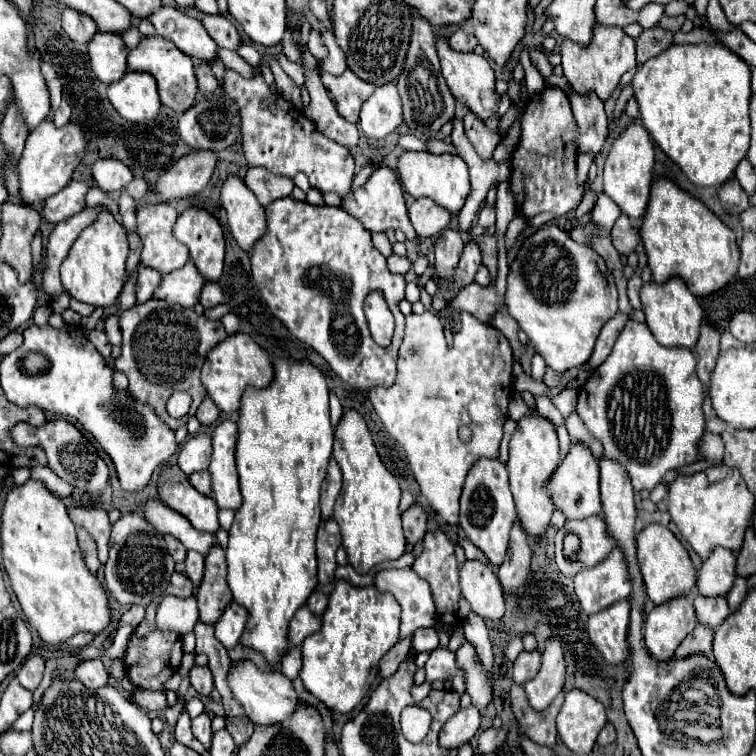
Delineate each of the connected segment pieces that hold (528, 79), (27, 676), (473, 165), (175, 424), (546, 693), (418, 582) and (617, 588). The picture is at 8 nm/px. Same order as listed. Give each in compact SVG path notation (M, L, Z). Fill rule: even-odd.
M523 48L520 53L520 63L525 70L525 82L528 94L532 96L545 88L545 82L540 73L532 66L528 50Z
M31 656L23 662L21 670L17 672L17 680L23 688L27 690L35 690L39 684L41 684L41 678L43 678L43 672L45 672L45 660L41 656Z
M453 118L453 132L451 140L455 148L459 150L459 156L467 162L469 174L471 174L471 194L467 196L467 202L459 214L459 226L461 230L469 232L471 220L477 216L479 206L485 202L485 196L491 188L491 184L500 183L509 179L511 174L511 161L506 160L501 164L493 159L485 161L477 156L477 152L471 148L471 142L467 142L467 134L463 132L461 118Z
M147 300L145 304L135 304L131 310L121 314L121 330L123 348L119 360L115 360L115 368L129 378L127 392L131 392L133 400L139 400L139 404L147 402L147 406L151 406L171 430L185 426L187 420L195 416L201 400L207 396L201 386L199 372L205 354L227 338L223 324L197 316L193 308L171 306L163 300ZM177 390L191 394L191 408L183 418L171 418L165 408L169 396Z
M549 638L537 676L525 684L529 706L537 712L543 712L561 692L563 682L565 682L563 650L555 638Z
M411 568L405 570L379 570L373 576L373 586L391 592L403 608L401 638L409 638L417 628L435 626L435 604L429 584L419 578Z
M613 548L611 556L599 562L595 568L581 570L573 580L575 594L587 614L601 612L611 604L631 596L629 572L619 548Z

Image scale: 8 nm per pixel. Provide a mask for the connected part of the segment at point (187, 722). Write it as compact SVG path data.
M185 710L181 712L181 718L179 718L177 726L175 726L175 740L185 744L185 746L189 746L189 748L193 748L197 754L205 754L207 752L203 748L203 744L199 744L199 740L195 740L195 736L191 734L191 718L189 718L189 714Z

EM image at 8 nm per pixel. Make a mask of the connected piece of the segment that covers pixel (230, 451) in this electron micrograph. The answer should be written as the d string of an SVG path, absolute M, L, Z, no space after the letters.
M223 420L213 432L213 456L209 464L213 498L221 510L237 510L241 492L235 468L235 422Z

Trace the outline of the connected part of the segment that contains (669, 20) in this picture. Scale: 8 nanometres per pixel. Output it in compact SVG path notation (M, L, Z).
M681 14L681 16L663 16L659 20L659 26L669 30L669 32L677 32L683 26L683 22L685 22L685 14Z

